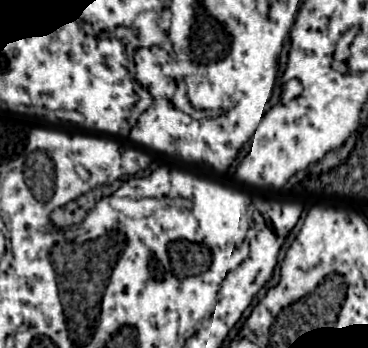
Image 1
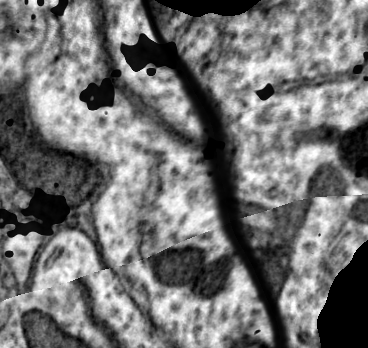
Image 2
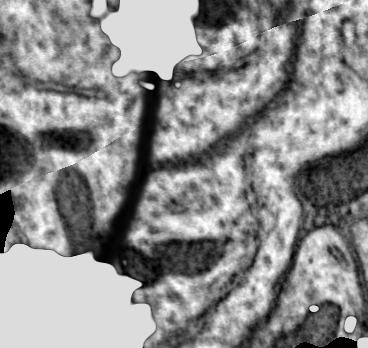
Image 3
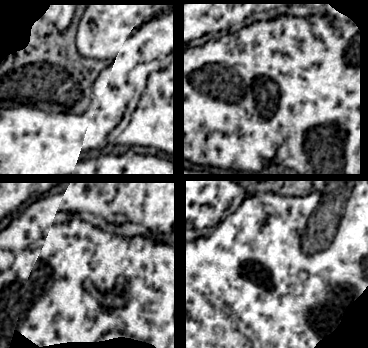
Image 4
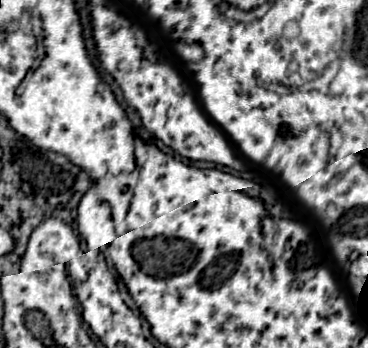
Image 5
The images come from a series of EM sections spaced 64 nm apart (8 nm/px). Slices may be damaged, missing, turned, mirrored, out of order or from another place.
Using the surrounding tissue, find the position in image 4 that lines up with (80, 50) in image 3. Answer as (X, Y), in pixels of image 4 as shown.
(203, 345)

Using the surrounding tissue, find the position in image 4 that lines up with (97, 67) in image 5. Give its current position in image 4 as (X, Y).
(23, 199)

